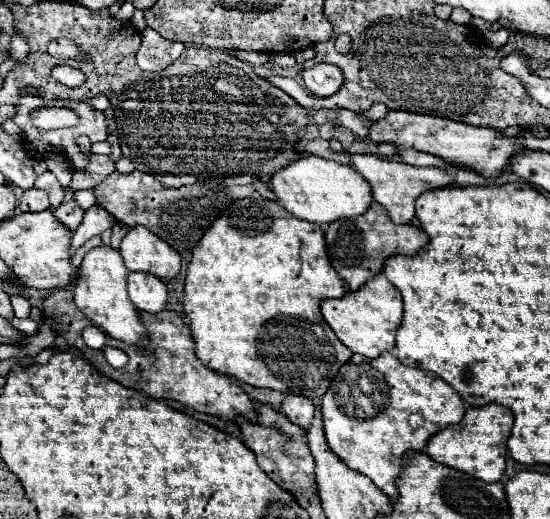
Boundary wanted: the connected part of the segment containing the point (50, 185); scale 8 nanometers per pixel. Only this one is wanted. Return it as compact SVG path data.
M44 172L44 174L40 174L38 180L36 180L36 188L44 190L44 192L48 194L52 208L56 208L56 206L60 206L60 204L64 202L66 192L64 192L62 184L58 182L58 178L56 178L52 172Z

